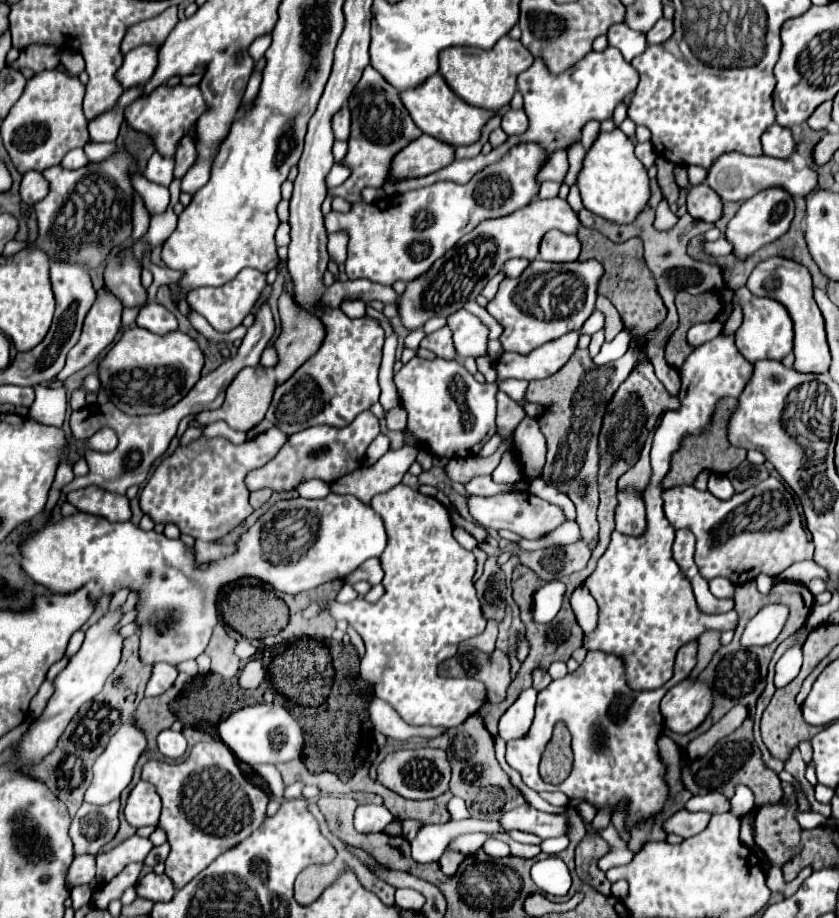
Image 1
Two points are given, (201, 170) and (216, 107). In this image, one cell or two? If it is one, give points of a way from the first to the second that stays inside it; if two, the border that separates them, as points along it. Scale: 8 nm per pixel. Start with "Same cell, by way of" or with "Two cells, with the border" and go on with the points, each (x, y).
Same cell, by way of (207, 139)

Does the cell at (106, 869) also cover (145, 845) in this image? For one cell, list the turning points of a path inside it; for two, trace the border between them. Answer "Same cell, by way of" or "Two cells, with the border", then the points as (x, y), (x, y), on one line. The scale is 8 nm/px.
Same cell, by way of (125, 851)

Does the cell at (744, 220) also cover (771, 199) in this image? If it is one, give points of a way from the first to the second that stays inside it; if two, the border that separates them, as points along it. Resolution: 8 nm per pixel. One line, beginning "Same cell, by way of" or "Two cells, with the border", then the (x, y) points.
Same cell, by way of (759, 215)

